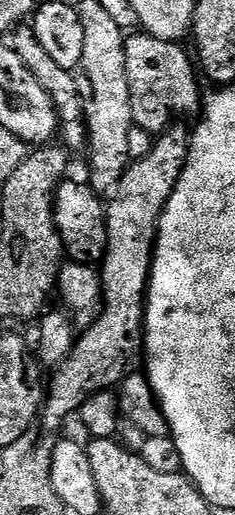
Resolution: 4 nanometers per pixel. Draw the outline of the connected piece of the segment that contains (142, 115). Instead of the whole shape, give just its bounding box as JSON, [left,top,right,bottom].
[126,32,199,135]

